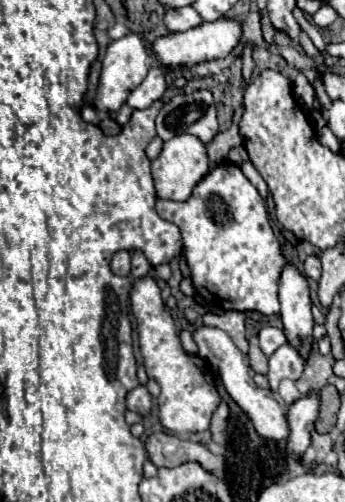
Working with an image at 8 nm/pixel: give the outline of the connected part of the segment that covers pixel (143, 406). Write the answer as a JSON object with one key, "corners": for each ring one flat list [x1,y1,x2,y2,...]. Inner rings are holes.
{"corners":[[138,385,136,389,132,389,126,397,126,407,138,415,146,415,152,407,152,397,148,389,144,385]]}

